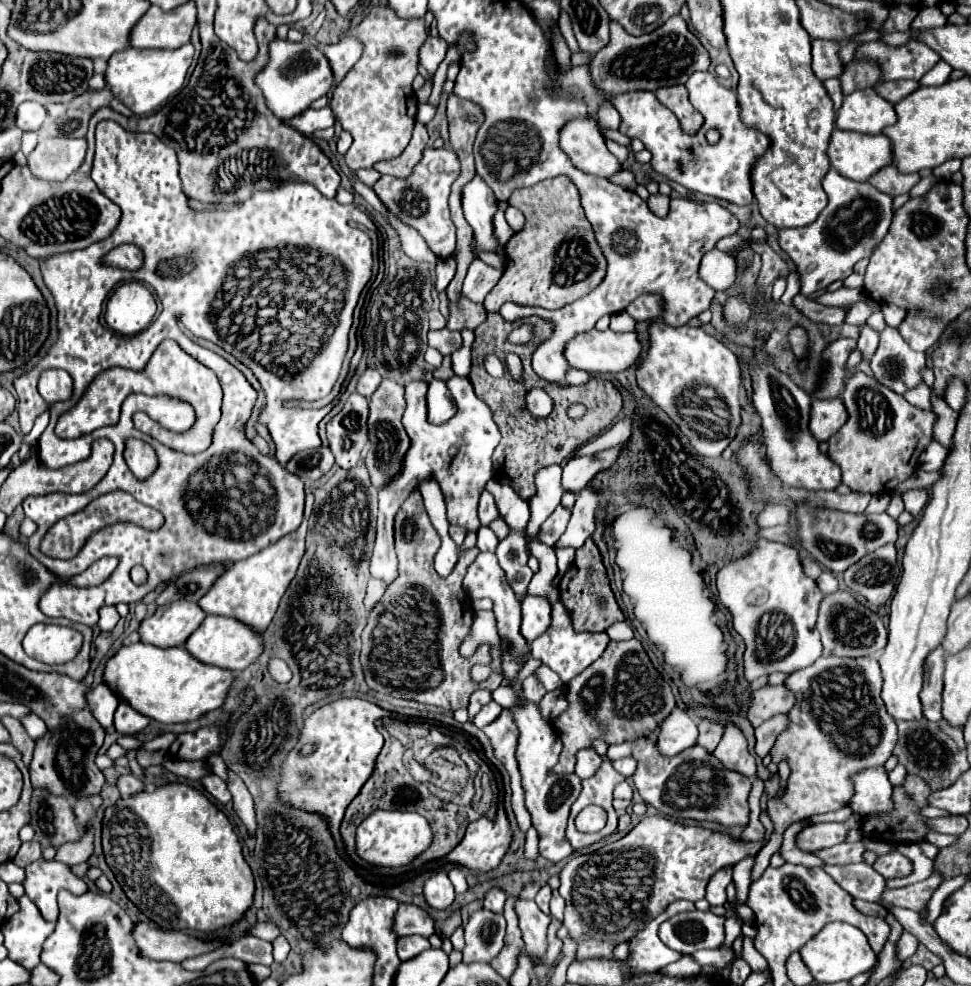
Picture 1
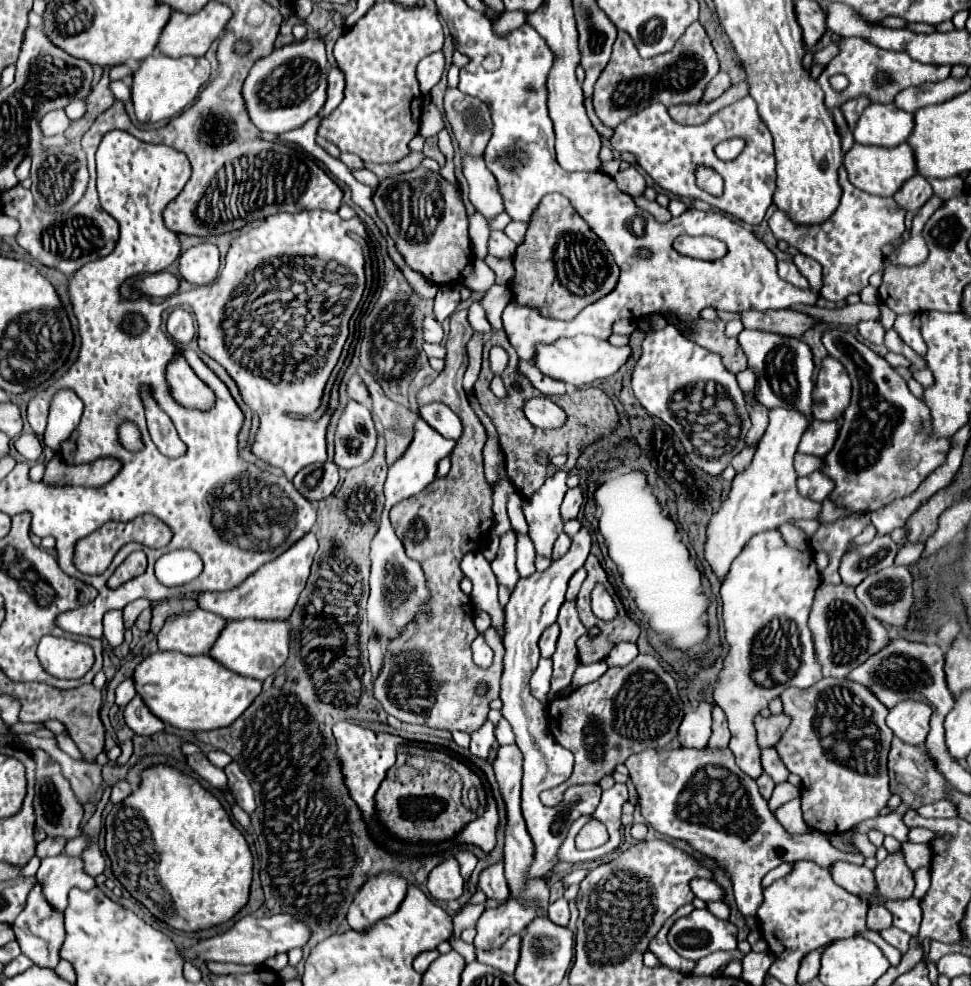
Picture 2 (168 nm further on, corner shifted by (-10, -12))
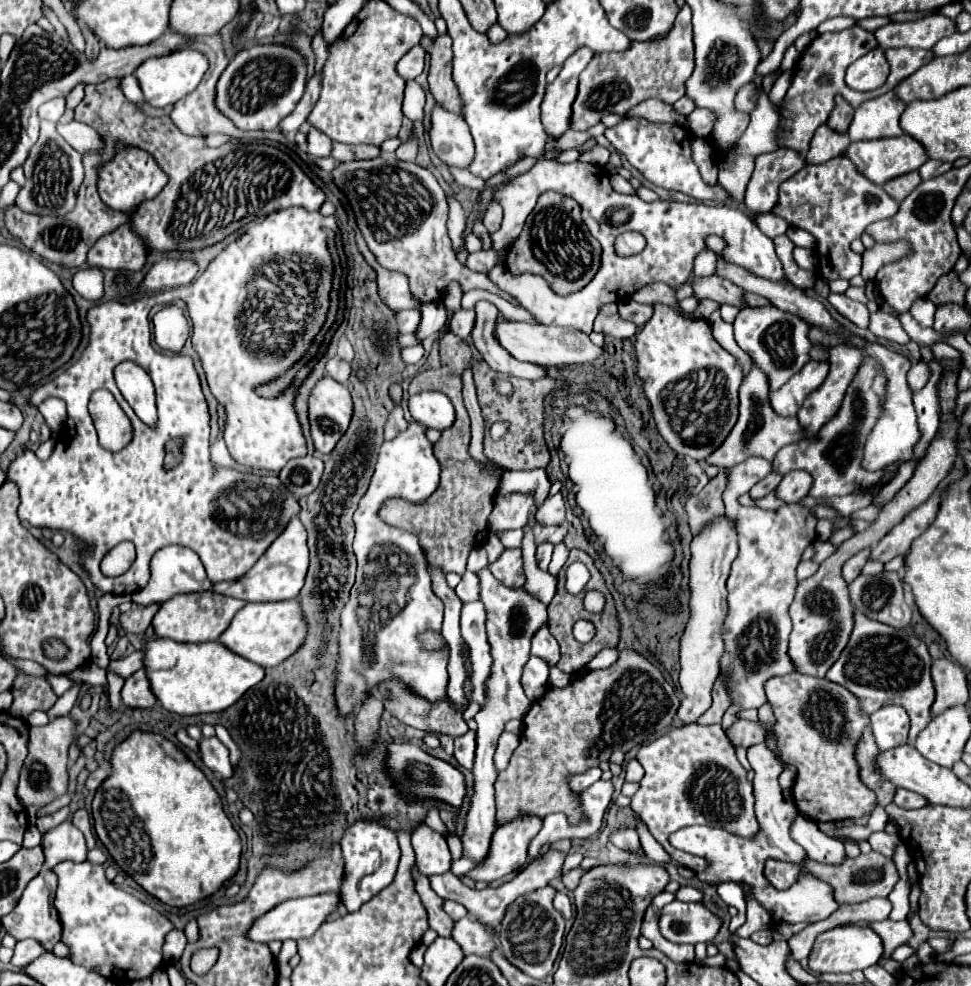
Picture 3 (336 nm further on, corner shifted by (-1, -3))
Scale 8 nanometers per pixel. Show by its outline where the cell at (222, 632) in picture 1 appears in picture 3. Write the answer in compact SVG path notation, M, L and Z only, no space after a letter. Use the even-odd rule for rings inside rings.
M296 599L278 601L278 603L246 603L236 619L228 625L228 631L218 639L232 653L258 663L260 667L276 667L284 659L288 659L306 637L306 621L302 617L300 605Z

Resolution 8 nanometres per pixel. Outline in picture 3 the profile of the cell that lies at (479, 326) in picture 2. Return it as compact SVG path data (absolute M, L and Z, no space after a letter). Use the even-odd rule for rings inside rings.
M460 309L452 315L452 321L450 321L450 329L462 337L462 339L470 339L470 333L472 333L472 323L476 321L476 311L474 309Z

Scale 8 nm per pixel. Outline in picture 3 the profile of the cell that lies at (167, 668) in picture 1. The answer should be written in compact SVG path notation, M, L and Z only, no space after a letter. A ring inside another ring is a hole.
M152 639L144 647L144 671L148 671L152 693L162 707L178 715L224 711L264 677L260 665L234 655L218 641L176 643L172 639Z

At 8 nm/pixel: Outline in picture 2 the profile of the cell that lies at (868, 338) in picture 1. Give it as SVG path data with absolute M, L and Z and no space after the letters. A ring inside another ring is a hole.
M865 320L865 322L859 322L859 324L857 324L857 330L859 330L859 334L861 334L865 340L875 342L875 344L883 344L885 328L881 326L879 320Z

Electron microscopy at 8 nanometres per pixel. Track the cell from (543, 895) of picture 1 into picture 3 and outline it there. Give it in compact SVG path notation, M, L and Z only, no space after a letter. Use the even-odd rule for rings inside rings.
M558 893L556 899L554 899L554 905L556 905L556 911L560 911L564 919L568 919L572 915L572 903L570 903L570 897L568 895Z

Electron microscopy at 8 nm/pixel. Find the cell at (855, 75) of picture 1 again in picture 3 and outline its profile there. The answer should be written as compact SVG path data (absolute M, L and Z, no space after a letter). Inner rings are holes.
M838 95L836 97L836 107L830 113L830 117L828 117L828 125L834 131L846 131L848 125L850 125L850 121L852 121L852 115L854 115L852 105L850 103L844 103L844 99Z

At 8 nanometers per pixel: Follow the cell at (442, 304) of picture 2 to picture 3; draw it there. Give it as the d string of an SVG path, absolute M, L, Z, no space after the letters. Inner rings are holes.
M442 301L428 303L420 311L422 311L422 321L420 321L420 327L416 331L420 339L426 339L428 335L438 333L446 325L446 307Z

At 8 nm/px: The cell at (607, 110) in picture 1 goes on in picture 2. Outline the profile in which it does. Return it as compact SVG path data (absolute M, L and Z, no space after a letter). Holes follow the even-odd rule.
M693 22L681 40L677 40L671 52L661 56L653 56L643 60L629 38L627 32L617 32L617 40L613 44L613 54L599 80L595 82L593 92L593 108L603 126L615 128L629 116L637 114L641 108L647 108L653 102L661 102L665 106L673 104L697 104L703 96L703 90L711 82L711 78L719 72L719 60L711 46L711 40L705 28L699 22Z

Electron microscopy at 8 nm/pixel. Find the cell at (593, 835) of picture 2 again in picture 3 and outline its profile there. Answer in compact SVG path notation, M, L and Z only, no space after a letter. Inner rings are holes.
M622 649L618 661L612 663L608 669L588 671L582 677L574 679L568 687L548 687L546 693L532 703L530 711L524 717L524 745L518 745L508 769L502 771L496 779L498 825L512 821L520 811L528 811L538 817L562 811L568 815L570 823L580 823L580 819L584 819L584 815L580 815L580 797L568 787L568 779L572 775L588 771L590 767L596 767L600 761L608 761L612 751L616 749L628 753L632 747L660 735L672 723L678 705L680 701L676 697L676 691L664 679L662 671L634 649Z

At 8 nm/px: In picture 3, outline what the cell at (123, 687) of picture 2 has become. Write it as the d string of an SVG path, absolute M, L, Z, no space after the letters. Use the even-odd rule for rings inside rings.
M134 651L132 655L128 655L128 657L124 657L124 659L110 661L108 671L116 673L116 675L122 677L122 679L128 679L128 675L136 673L140 667L142 667L142 651Z

